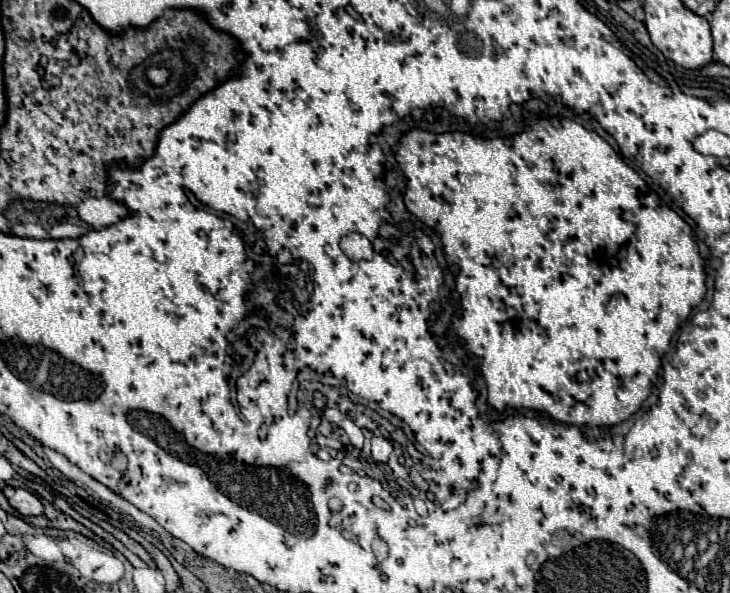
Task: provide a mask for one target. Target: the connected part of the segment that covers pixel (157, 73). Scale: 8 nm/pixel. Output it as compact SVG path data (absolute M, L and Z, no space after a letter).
M150 67L146 69L146 79L154 85L154 87L164 87L170 79L170 71L166 67Z

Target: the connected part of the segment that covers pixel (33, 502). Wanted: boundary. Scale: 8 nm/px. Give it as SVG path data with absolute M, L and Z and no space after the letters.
M16 489L10 497L8 503L20 513L20 515L42 515L44 507L38 501L38 497L34 497L30 491L26 489Z

